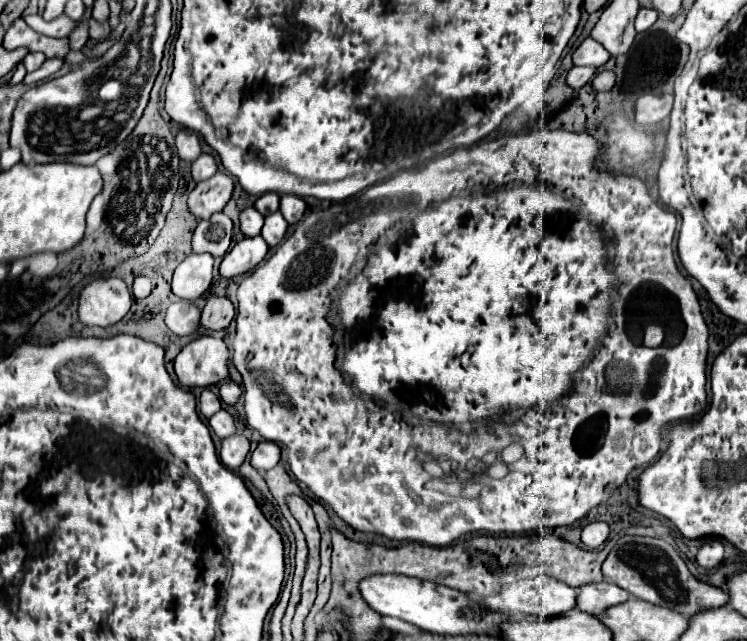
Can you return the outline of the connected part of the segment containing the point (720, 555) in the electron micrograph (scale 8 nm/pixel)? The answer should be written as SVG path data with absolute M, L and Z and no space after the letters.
M708 540L702 544L702 548L696 554L696 562L704 570L714 570L724 560L724 546L718 540Z

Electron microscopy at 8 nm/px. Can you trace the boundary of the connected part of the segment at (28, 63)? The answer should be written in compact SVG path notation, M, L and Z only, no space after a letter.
M30 52L30 54L24 58L24 66L26 66L28 72L34 72L34 70L38 70L38 68L44 64L44 60L46 60L46 56L44 56L42 52Z

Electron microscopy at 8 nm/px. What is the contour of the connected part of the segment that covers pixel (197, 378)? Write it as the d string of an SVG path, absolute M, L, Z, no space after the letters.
M202 336L182 348L174 370L182 388L206 388L228 378L228 346L224 340Z

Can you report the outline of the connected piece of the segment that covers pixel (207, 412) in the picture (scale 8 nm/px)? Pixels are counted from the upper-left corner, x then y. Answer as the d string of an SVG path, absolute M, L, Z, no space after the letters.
M206 388L206 390L202 392L202 396L200 396L200 414L202 414L204 418L210 418L210 416L212 416L216 410L220 410L220 408L222 408L220 398Z

